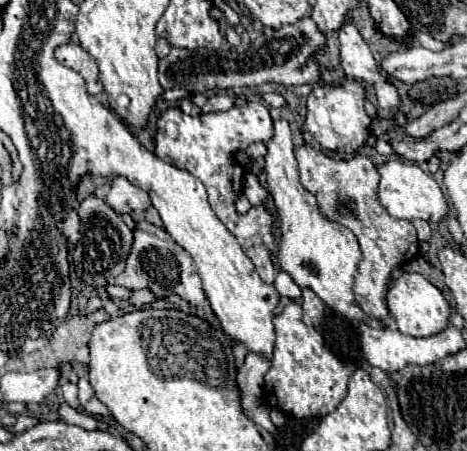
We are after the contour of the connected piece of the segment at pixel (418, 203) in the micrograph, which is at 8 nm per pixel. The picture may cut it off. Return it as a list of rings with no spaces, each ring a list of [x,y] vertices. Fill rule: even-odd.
[[[392,159],[388,163],[384,163],[380,169],[380,187],[378,187],[378,195],[382,205],[386,207],[386,211],[396,217],[396,219],[424,219],[428,223],[440,223],[446,215],[448,215],[448,201],[442,193],[442,189],[438,187],[438,183],[424,173],[418,165],[406,163],[402,159]]]

